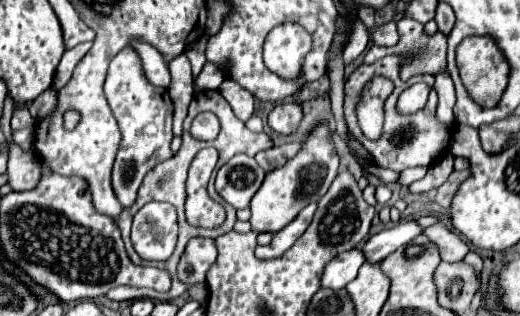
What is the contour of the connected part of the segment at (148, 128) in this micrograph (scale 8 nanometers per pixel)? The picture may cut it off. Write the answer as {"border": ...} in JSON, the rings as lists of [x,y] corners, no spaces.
{"border":[[[121,50],[109,66],[105,80],[105,96],[117,118],[123,140],[117,150],[117,158],[113,164],[113,192],[123,208],[129,208],[137,200],[137,190],[145,178],[145,174],[155,168],[159,162],[173,156],[171,152],[171,120],[173,120],[173,102],[165,88],[157,88],[145,80],[141,72],[141,60],[131,50]]]}

